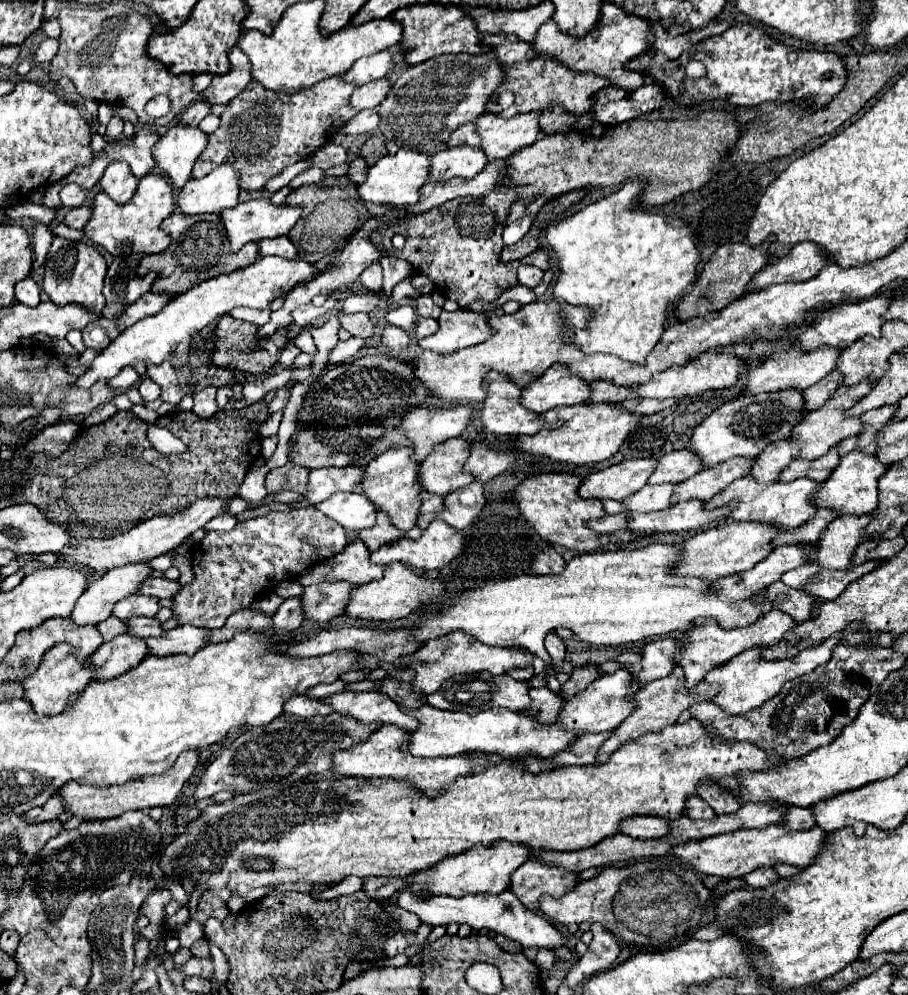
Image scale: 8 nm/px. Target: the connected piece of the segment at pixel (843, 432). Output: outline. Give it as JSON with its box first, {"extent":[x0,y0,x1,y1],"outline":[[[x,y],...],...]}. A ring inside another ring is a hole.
{"extent":[793,378,873,460],"outline":[[[867,378],[867,380],[861,380],[861,382],[855,384],[855,386],[841,386],[841,388],[835,392],[833,400],[829,400],[829,404],[821,406],[819,410],[809,412],[809,416],[805,416],[805,420],[799,424],[797,432],[793,434],[793,438],[801,440],[801,456],[799,456],[799,458],[805,458],[805,460],[819,458],[819,456],[827,454],[833,444],[841,442],[841,440],[847,438],[847,436],[859,434],[859,432],[865,428],[865,424],[861,424],[861,418],[859,418],[859,416],[847,416],[847,410],[849,410],[851,406],[855,406],[871,388],[873,388],[873,384],[871,384],[869,378]]]}

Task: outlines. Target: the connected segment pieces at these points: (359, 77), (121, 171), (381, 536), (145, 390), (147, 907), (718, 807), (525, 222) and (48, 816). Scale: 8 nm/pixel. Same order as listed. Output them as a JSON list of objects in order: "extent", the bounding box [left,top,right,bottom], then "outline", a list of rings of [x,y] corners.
[{"extent":[345,50,395,86],"outline":[[[381,50],[377,54],[359,58],[353,64],[353,68],[345,74],[345,80],[355,82],[359,86],[359,84],[367,84],[371,80],[379,80],[379,78],[389,76],[393,72],[393,68],[395,68],[393,52],[391,50]]]},{"extent":[101,160,137,204],"outline":[[[117,160],[117,162],[107,166],[107,170],[101,178],[101,188],[117,204],[125,204],[127,200],[131,200],[131,196],[137,190],[137,178],[133,176],[129,164]]]},{"extent":[361,512,423,552],"outline":[[[377,512],[377,524],[369,530],[369,532],[361,532],[361,540],[367,544],[367,548],[373,552],[377,550],[379,546],[383,544],[389,544],[393,540],[399,540],[399,538],[419,538],[423,534],[423,530],[419,526],[415,526],[413,530],[409,532],[401,532],[399,528],[393,528],[389,516],[385,512]]]},{"extent":[139,378,161,402],"outline":[[[143,378],[143,380],[141,380],[141,384],[139,384],[139,392],[141,392],[143,400],[151,402],[151,400],[157,400],[157,398],[159,398],[159,394],[161,394],[161,388],[159,388],[159,386],[157,386],[153,380],[149,380],[149,378]]]},{"extent":[141,890,165,928],"outline":[[[153,890],[145,904],[141,906],[141,914],[151,918],[151,922],[159,924],[165,928],[165,912],[163,912],[163,890]]]},{"extent":[697,784,741,814],"outline":[[[701,784],[701,788],[697,788],[697,796],[703,798],[715,810],[715,814],[735,814],[741,806],[731,792],[721,792],[721,788],[709,788],[709,784]]]},{"extent":[503,214,535,246],"outline":[[[527,214],[527,216],[523,216],[523,218],[513,220],[513,222],[507,224],[505,230],[503,230],[503,242],[505,242],[507,246],[509,246],[509,244],[515,244],[523,234],[529,232],[529,228],[531,228],[533,222],[535,222],[535,214]]]},{"extent":[25,794,65,822],"outline":[[[53,794],[41,808],[33,808],[31,812],[27,812],[25,814],[25,818],[27,820],[31,820],[31,822],[43,822],[43,820],[53,820],[53,818],[59,818],[59,814],[63,814],[65,812],[65,808],[63,808],[65,804],[63,804],[63,800],[61,800],[61,796],[59,794]]]}]

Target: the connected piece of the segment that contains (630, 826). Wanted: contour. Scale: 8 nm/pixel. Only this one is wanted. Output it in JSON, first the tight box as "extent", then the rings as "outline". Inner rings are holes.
{"extent":[619,816,669,838],"outline":[[[635,816],[621,824],[619,832],[631,836],[631,838],[659,838],[669,832],[669,824],[665,818],[657,816]]]}

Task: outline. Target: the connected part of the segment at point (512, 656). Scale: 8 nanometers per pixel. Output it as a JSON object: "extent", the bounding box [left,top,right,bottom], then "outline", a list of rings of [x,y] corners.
{"extent":[411,630,533,694],"outline":[[[457,630],[457,632],[451,632],[451,634],[445,634],[445,636],[439,636],[435,640],[425,642],[413,654],[413,662],[411,662],[411,668],[415,670],[413,686],[423,694],[433,694],[443,686],[445,680],[449,680],[457,674],[481,672],[481,670],[489,670],[493,674],[503,674],[511,668],[531,666],[531,662],[533,662],[533,654],[529,654],[529,650],[525,650],[525,648],[519,648],[519,646],[495,648],[495,646],[479,644],[477,640],[473,640],[473,636]]]}

